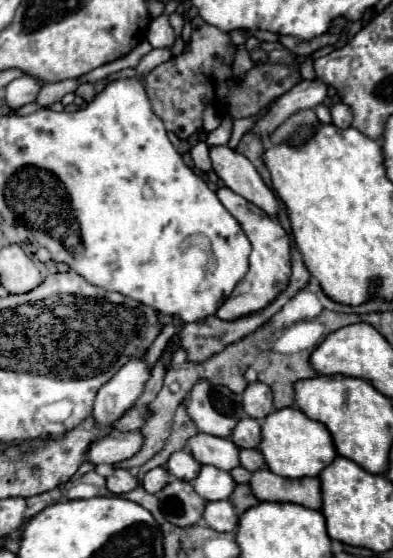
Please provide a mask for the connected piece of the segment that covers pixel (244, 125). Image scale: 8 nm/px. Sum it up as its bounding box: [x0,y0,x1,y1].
[228,116,259,148]

